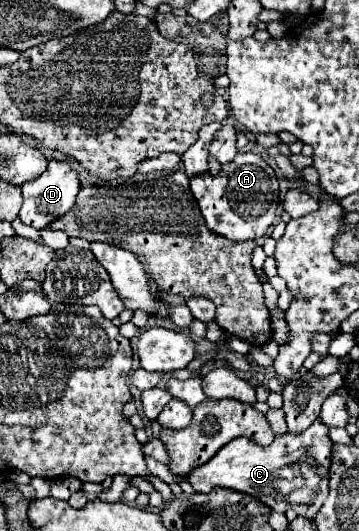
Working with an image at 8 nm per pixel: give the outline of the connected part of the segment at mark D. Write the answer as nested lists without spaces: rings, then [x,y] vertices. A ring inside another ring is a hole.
[[[50,159],[48,163],[48,169],[36,177],[34,181],[28,181],[22,185],[22,197],[24,197],[24,203],[22,203],[22,209],[20,209],[20,221],[24,225],[30,225],[30,227],[36,227],[36,229],[44,229],[48,227],[56,217],[64,215],[68,209],[74,207],[74,201],[76,201],[76,195],[80,191],[80,179],[78,179],[78,171],[72,169],[72,165],[68,163],[62,163],[62,161],[56,161],[56,159]]]

